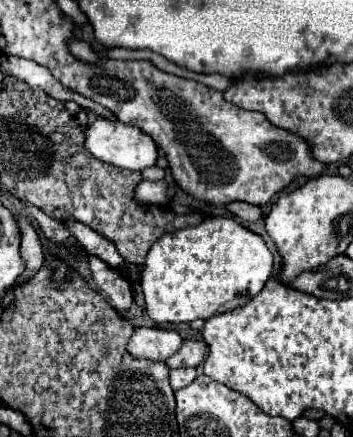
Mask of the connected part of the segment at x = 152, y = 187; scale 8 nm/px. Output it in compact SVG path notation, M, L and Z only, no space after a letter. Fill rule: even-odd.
M142 181L136 189L136 201L166 205L168 203L166 191L168 191L166 181Z

